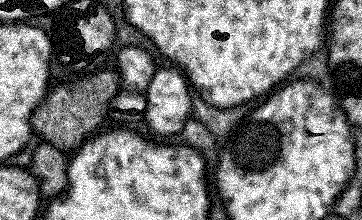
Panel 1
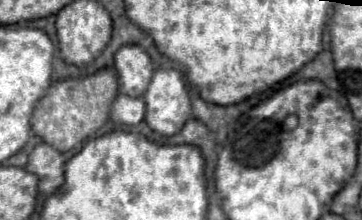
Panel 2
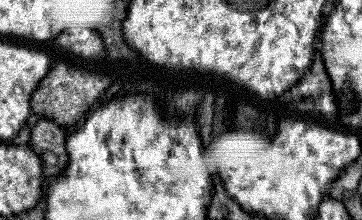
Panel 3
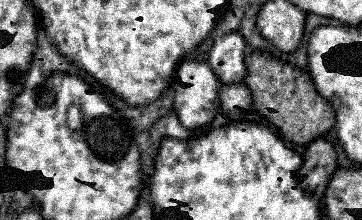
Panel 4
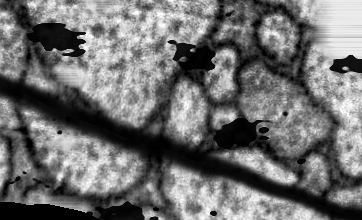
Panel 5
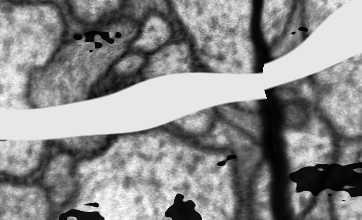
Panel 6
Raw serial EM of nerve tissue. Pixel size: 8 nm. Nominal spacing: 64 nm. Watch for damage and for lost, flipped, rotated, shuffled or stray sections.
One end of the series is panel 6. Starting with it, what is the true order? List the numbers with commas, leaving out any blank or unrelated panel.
6, 5, 4, 3, 2, 1

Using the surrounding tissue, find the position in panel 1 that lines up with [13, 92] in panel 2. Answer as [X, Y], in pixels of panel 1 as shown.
[11, 94]

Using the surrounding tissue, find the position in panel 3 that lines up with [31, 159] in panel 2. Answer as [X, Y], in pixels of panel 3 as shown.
[36, 136]

